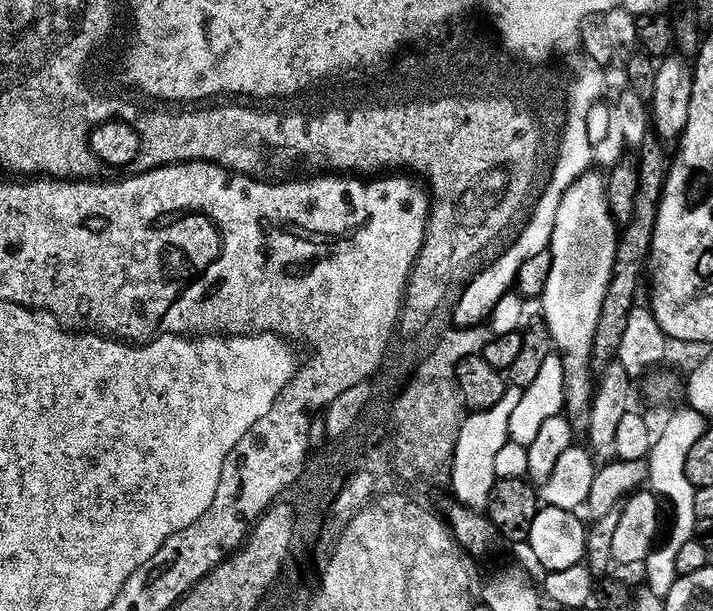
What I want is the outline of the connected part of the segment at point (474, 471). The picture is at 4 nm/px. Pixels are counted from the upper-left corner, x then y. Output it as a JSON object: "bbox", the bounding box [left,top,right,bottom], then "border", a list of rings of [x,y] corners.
{"bbox":[450,385,523,511],"border":[[[507,385],[504,395],[487,410],[471,411],[462,421],[457,436],[454,454],[450,461],[452,468],[452,490],[461,505],[483,511],[489,500],[489,490],[498,478],[496,462],[502,448],[509,443],[509,423],[520,401],[523,389]]]}

